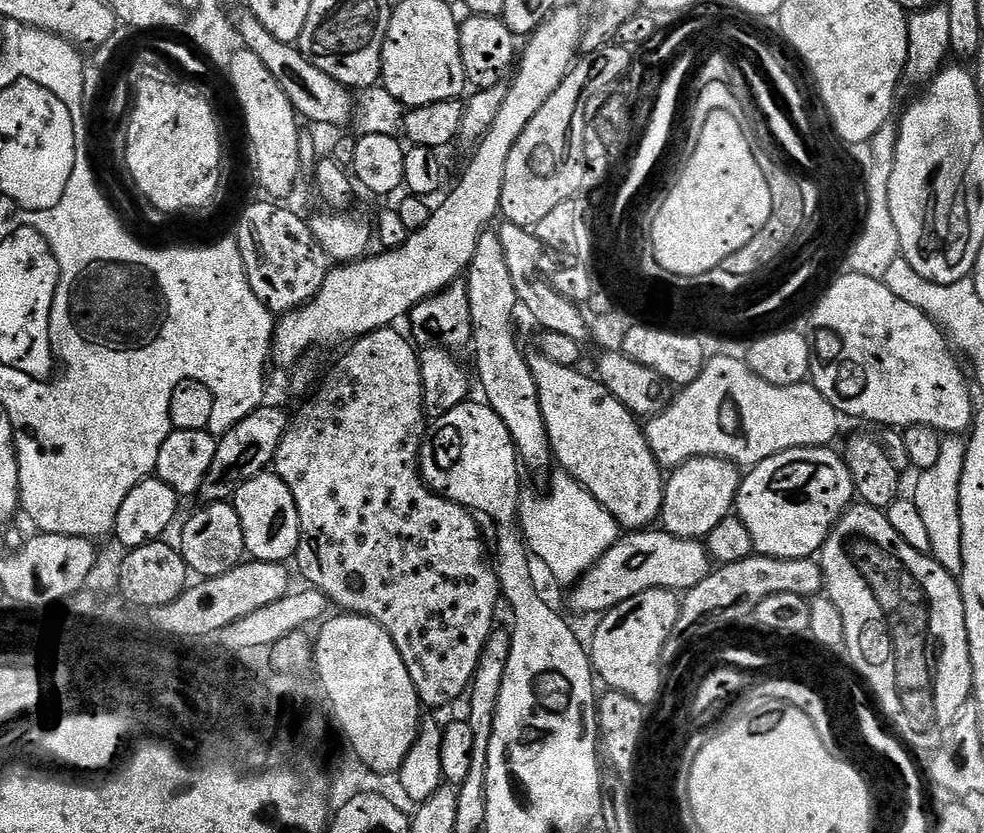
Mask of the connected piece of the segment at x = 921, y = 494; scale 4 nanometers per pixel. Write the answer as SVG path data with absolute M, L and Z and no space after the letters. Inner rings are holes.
M956 434L945 435L942 439L942 454L930 470L920 472L916 480L914 499L918 514L926 525L926 534L930 534L930 555L946 571L958 574L962 570L962 514L960 513L960 483L962 470L966 466L968 440Z

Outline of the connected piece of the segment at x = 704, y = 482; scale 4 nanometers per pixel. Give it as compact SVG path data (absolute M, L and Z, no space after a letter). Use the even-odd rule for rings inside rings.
M711 456L692 457L673 469L665 483L660 515L663 531L675 537L705 539L722 518L731 515L741 479L737 465Z

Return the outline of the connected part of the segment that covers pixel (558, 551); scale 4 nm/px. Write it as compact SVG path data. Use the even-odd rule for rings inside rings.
M556 470L553 474L552 485L545 496L525 495L521 499L518 524L524 527L522 536L531 555L548 567L549 574L558 583L567 586L575 585L581 576L586 575L622 535L615 518L569 472L563 470Z

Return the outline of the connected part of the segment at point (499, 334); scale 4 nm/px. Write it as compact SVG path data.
M485 230L478 238L478 244L474 250L474 258L468 263L468 271L466 273L466 283L468 286L468 297L470 298L470 318L472 319L472 343L470 345L470 352L476 355L476 372L474 368L474 376L480 379L480 388L484 391L483 399L487 404L492 407L494 414L498 414L498 418L502 418L502 422L506 426L506 430L510 430L510 438L514 442L516 447L516 455L523 467L528 468L532 472L536 472L539 468L544 468L553 461L552 447L548 441L548 431L546 430L546 422L542 418L542 410L540 409L540 403L538 402L538 388L534 382L534 376L528 366L528 359L526 352L520 349L520 344L516 341L516 324L512 321L512 315L515 314L516 308L518 310L518 299L514 288L514 282L511 281L510 269L506 264L505 251L502 250L502 242L499 241L499 234L496 230Z

